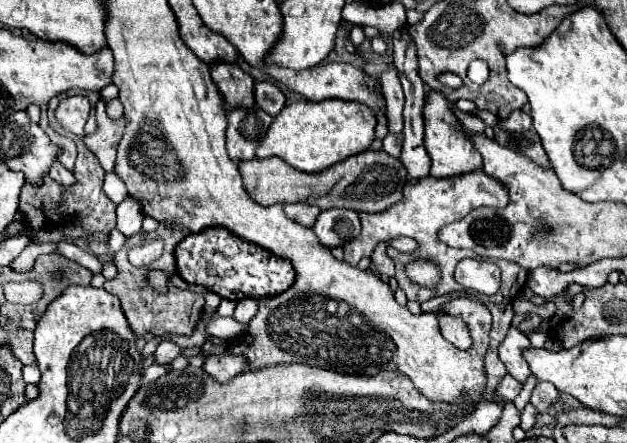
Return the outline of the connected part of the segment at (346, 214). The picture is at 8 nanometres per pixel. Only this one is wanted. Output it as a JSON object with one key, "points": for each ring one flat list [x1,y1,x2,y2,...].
{"points":[[327,209,321,211,317,217,317,223,313,225,315,235,323,245,329,247,341,247,345,241,359,235,359,215,349,209]]}

